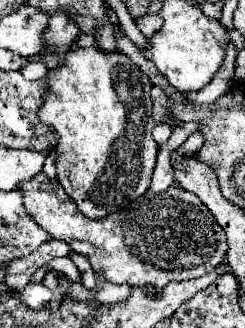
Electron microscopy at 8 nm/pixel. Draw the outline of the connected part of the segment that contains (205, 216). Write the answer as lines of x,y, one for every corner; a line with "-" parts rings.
45,173
35,175
31,181
23,181
19,189
25,195
25,209
35,221
51,233
53,239
67,241
75,253
83,253
89,257
95,271
103,271
105,279
111,283
129,283
133,287
149,287
163,289
171,281
179,279
197,279
209,271
213,271
219,263
225,261
227,243
225,233
213,219
211,211
199,201
195,193
185,189
167,189
161,193
147,191
143,197
133,201
127,209
111,213
103,219
87,219
77,211
77,205
65,195
63,187
57,181
47,179

